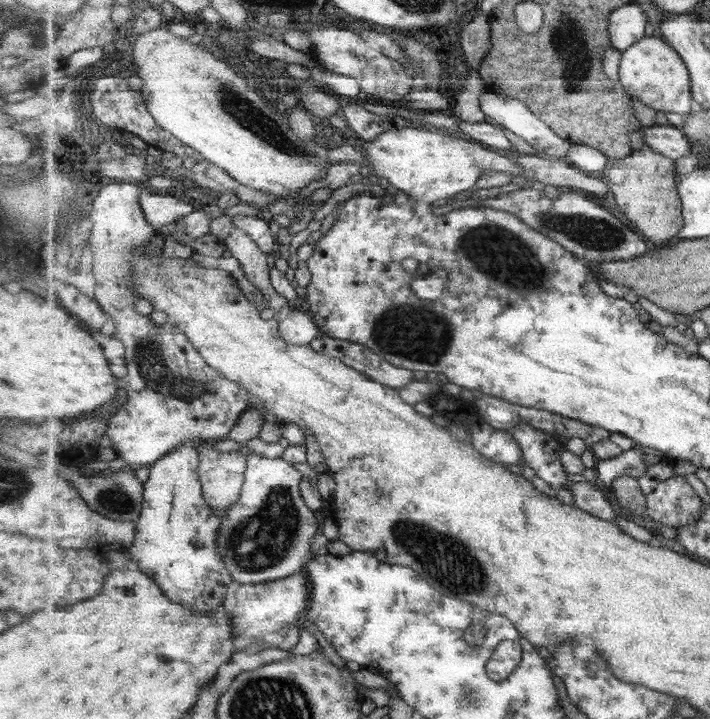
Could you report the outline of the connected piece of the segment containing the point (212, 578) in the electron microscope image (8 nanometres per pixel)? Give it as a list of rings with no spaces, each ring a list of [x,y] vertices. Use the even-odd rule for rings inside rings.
[[[192,441],[174,449],[173,453],[149,466],[150,475],[144,483],[144,501],[136,520],[136,539],[128,552],[139,568],[158,583],[159,588],[173,602],[188,606],[199,612],[215,610],[231,601],[231,593],[238,586],[224,563],[218,549],[219,529],[222,518],[215,516],[213,507],[203,494],[203,483],[198,471],[200,465],[200,444]]]

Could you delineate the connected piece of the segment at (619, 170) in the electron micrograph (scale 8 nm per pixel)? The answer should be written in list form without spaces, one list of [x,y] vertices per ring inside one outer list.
[[[644,145],[643,148],[635,150],[628,157],[610,159],[601,173],[611,188],[617,209],[625,214],[625,217],[635,225],[639,234],[655,246],[669,245],[673,238],[678,238],[679,232],[684,228],[682,216],[682,195],[679,195],[678,168],[673,158],[667,158],[652,148]]]

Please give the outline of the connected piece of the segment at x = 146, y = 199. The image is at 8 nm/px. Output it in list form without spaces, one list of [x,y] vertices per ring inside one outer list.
[[[146,185],[139,188],[141,188],[139,206],[143,208],[143,216],[154,230],[175,222],[191,211],[188,200],[180,198],[176,193],[174,196],[159,196],[150,194]]]

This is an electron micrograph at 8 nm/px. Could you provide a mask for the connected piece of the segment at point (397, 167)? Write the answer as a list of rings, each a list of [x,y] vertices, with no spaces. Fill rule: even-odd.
[[[399,125],[397,129],[384,132],[375,140],[361,140],[359,146],[366,152],[370,160],[369,167],[373,168],[377,177],[387,179],[399,193],[407,192],[411,199],[437,205],[441,205],[443,200],[461,198],[461,194],[475,190],[485,170],[505,172],[513,176],[525,174],[507,154],[485,147],[477,140],[469,140],[464,135],[454,135],[445,130],[430,132]]]

